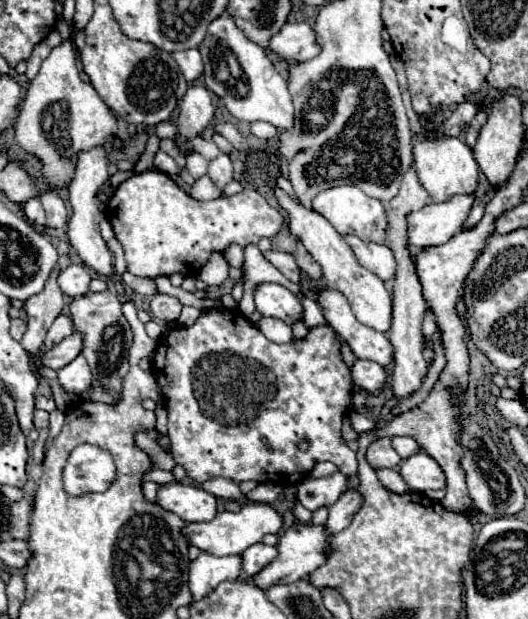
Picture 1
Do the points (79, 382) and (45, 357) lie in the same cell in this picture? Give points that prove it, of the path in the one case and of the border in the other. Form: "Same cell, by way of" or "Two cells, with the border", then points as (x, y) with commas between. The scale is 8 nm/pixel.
Two cells, with the border (57, 371), (72, 363), (74, 358), (81, 353)

